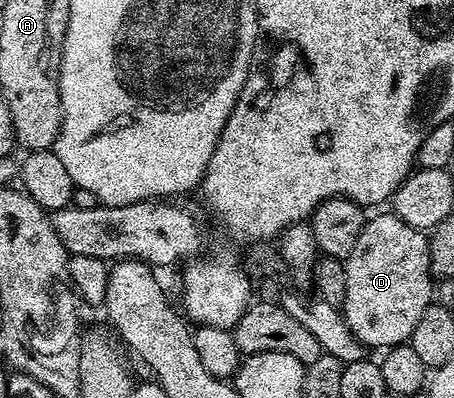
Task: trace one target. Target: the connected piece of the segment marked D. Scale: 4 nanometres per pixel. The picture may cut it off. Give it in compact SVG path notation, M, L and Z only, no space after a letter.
M387 214L376 215L373 219L371 216L365 222L362 233L358 233L358 242L355 243L354 250L350 252L350 257L344 260L346 297L342 314L346 325L350 325L350 333L354 333L354 337L358 337L358 341L368 349L387 349L407 344L419 319L434 299L434 276L430 269L428 235L421 228L412 227L406 221L402 221L399 215Z

